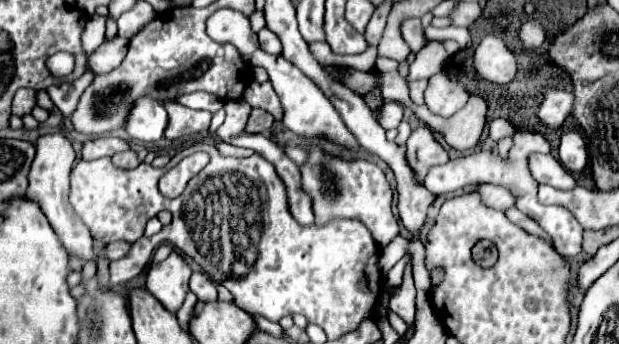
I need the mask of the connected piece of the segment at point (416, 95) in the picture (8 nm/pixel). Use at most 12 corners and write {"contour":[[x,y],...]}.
{"contour":[[428,80],[410,84],[410,98],[414,104],[424,104],[424,90]]}

